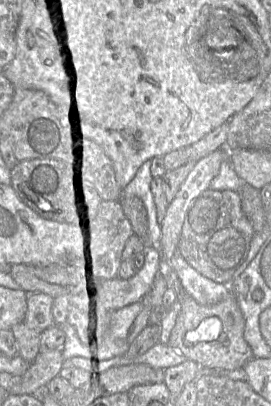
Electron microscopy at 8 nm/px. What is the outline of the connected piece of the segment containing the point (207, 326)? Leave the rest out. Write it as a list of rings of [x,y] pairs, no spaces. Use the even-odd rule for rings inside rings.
[[[162,255],[160,274],[165,278],[168,288],[174,289],[180,304],[169,346],[202,368],[235,370],[244,367],[254,358],[252,348],[244,338],[246,320],[232,291],[228,297],[219,302],[202,305],[184,290],[176,271],[170,265],[170,260],[165,260]]]

